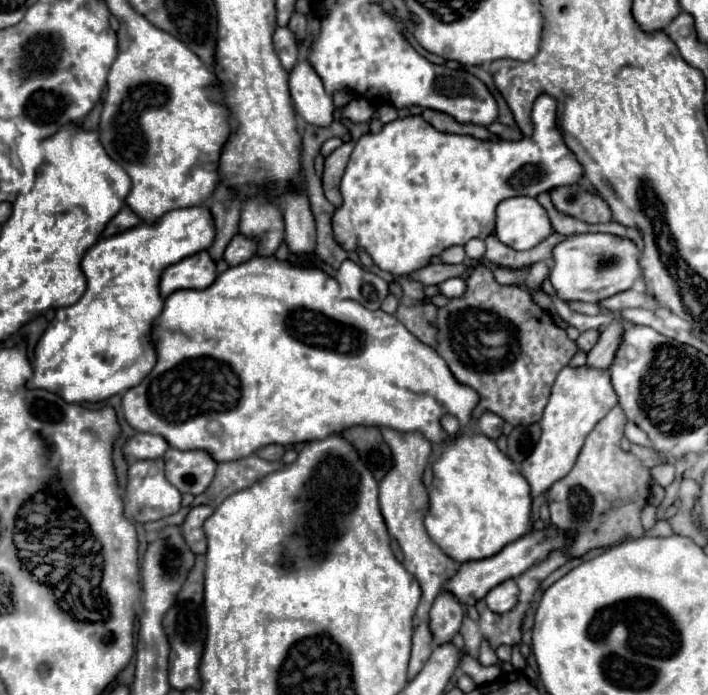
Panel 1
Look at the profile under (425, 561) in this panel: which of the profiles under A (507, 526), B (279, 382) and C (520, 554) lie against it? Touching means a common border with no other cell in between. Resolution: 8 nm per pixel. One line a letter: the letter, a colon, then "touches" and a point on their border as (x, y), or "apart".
A: touches (430, 536)
B: touches (410, 431)
C: touches (450, 577)

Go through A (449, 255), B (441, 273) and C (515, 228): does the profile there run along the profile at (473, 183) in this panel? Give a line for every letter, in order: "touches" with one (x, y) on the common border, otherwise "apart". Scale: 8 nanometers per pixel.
A: touches (448, 247)
B: touches (420, 268)
C: touches (503, 200)

